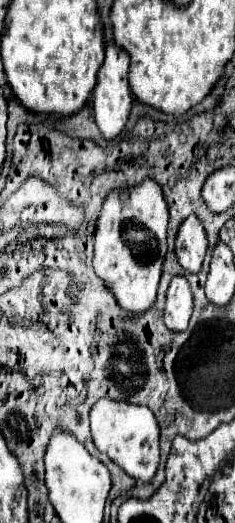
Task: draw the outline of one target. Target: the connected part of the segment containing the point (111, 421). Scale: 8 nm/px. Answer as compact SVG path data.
M108 398L98 400L90 410L90 430L96 448L106 454L114 464L118 464L128 476L142 482L150 482L154 478L160 462L160 430L150 408Z

